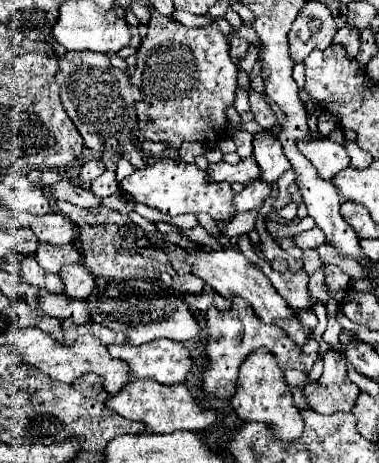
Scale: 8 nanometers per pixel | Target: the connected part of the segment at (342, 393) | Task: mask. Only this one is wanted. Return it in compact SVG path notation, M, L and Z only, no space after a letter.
M327 349L325 357L325 373L319 381L303 387L305 403L309 409L331 415L337 411L349 411L361 393L355 383L347 377L347 363L339 351Z

